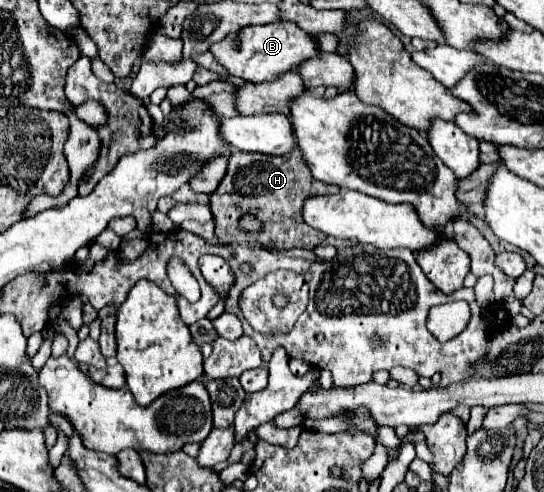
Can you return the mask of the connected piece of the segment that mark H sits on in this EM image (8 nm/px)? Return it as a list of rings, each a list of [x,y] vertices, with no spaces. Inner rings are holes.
[[[291,150],[283,156],[267,156],[257,152],[233,152],[229,156],[229,168],[221,186],[211,194],[209,208],[215,222],[215,236],[223,244],[251,242],[265,248],[317,248],[327,234],[317,232],[303,220],[303,202],[309,196],[337,194],[339,186],[329,186],[311,178],[309,170],[301,162],[301,152]],[[243,214],[251,214],[261,222],[261,232],[243,232],[239,220]]]

